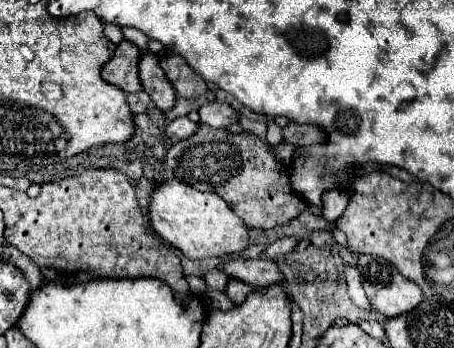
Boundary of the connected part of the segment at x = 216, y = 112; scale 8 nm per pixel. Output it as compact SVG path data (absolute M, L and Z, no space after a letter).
M211 101L207 105L203 105L199 109L199 123L201 125L209 125L209 127L215 127L215 129L221 129L221 127L229 127L231 123L237 121L237 113L225 105L225 103L217 103L217 101Z

